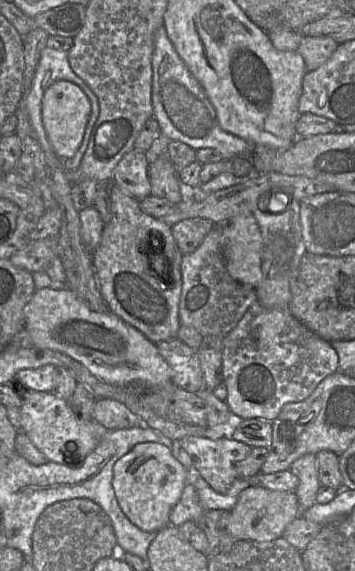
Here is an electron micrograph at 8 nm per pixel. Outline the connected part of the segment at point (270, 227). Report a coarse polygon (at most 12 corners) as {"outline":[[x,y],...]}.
{"outline":[[299,202],[253,215],[263,239],[257,300],[288,309],[301,258]]}

